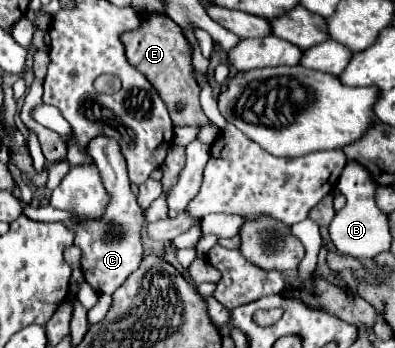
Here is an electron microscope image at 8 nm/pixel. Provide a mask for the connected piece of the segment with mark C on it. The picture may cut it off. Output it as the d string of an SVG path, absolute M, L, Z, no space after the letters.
M95 137L87 145L89 155L95 161L95 167L101 173L103 187L109 195L109 203L105 207L105 213L99 219L79 219L73 213L55 209L51 205L43 207L31 207L25 205L23 213L35 221L61 221L65 227L73 229L75 233L75 245L81 249L81 271L85 275L85 281L97 291L111 295L115 293L123 281L139 267L143 259L143 229L145 229L145 215L143 209L137 205L137 195L131 189L131 183L127 179L125 159L119 151L119 145L113 137Z

